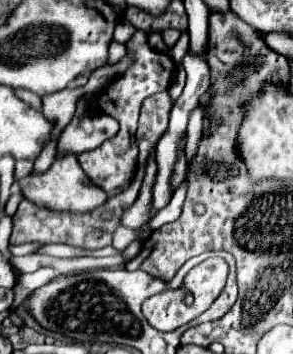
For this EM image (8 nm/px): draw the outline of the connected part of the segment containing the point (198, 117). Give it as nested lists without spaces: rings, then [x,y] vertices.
[[[195,108],[189,116],[189,124],[187,124],[187,160],[191,160],[195,156],[199,138],[201,138],[201,128],[203,128],[203,112],[201,108]]]

